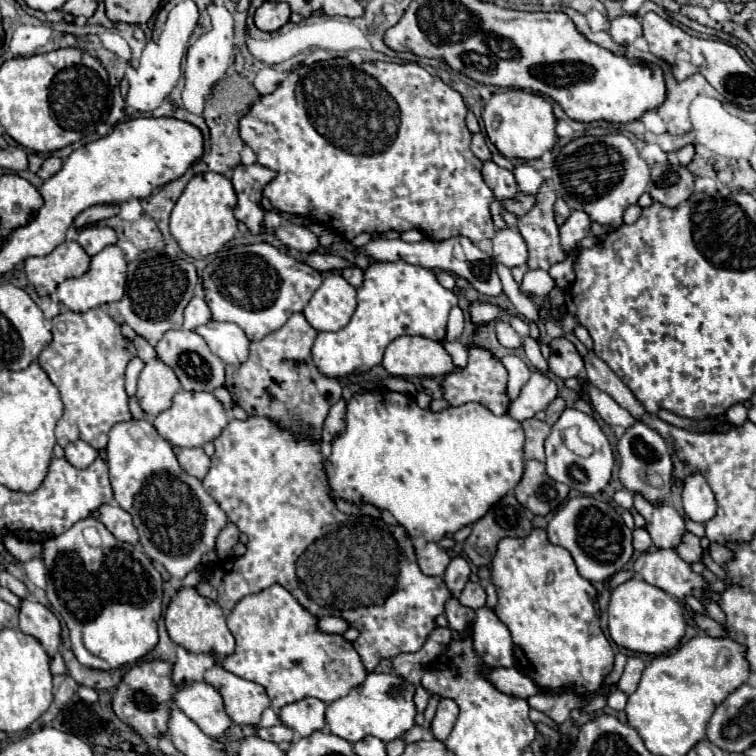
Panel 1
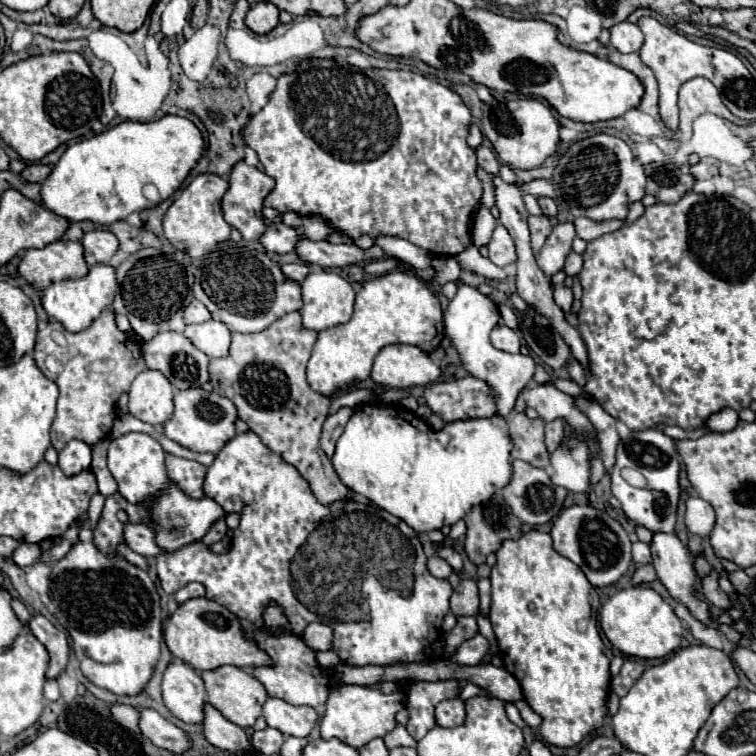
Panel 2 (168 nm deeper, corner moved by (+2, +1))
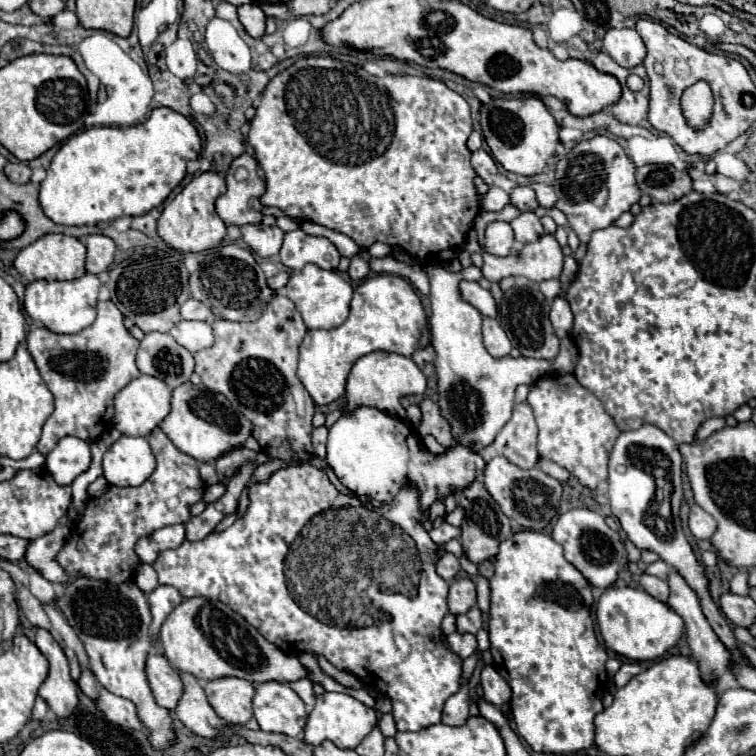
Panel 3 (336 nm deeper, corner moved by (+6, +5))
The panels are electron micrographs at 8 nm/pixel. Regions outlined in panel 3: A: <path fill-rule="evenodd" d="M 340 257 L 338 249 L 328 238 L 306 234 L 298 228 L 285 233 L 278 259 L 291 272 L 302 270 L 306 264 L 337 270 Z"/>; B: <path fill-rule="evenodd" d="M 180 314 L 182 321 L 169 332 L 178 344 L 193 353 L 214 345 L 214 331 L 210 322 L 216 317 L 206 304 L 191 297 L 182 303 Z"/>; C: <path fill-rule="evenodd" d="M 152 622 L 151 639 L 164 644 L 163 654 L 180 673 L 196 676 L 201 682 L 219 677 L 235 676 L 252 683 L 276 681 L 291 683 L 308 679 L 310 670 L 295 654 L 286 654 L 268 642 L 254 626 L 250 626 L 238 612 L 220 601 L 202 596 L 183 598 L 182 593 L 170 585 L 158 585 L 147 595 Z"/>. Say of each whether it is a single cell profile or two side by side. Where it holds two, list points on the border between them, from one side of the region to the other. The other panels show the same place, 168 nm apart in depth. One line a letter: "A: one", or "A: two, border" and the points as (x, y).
A: one
B: two, border (182, 319), (207, 320), (209, 322)
C: two, border (184, 599), (167, 615), (159, 627), (158, 637)

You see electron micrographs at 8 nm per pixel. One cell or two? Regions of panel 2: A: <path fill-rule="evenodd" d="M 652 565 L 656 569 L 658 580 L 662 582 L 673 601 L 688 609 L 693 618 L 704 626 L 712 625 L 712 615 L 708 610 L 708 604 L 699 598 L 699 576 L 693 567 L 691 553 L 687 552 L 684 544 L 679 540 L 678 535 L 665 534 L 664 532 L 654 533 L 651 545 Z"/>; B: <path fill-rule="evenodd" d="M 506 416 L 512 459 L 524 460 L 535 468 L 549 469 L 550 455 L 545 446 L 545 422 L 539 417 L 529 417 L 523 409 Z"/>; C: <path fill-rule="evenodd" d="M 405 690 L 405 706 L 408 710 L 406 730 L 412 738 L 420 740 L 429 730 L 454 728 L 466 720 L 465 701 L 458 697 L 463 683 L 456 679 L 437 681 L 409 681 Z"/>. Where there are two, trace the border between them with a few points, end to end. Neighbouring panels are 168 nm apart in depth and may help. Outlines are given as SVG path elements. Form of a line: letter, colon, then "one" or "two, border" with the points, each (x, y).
A: one
B: one
C: two, border (458, 698), (443, 699), (435, 707), (434, 717), (438, 727)

